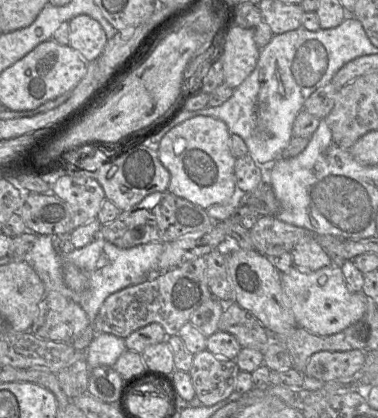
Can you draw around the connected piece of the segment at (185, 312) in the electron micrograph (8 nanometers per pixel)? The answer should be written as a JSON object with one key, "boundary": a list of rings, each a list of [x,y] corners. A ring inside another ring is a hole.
{"boundary":[[[176,267],[154,279],[128,286],[109,295],[93,321],[93,329],[95,333],[113,334],[125,339],[132,332],[157,323],[164,329],[166,337],[178,335],[194,311],[212,297],[205,280],[199,280],[182,267]]]}

